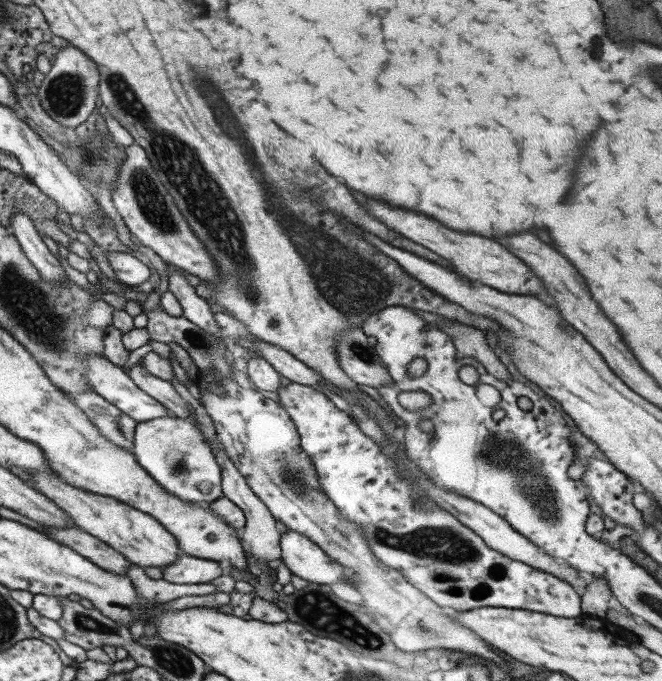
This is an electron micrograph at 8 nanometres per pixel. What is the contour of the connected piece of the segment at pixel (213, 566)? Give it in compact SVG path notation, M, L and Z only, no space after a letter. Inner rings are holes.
M181 556L177 562L161 568L163 580L171 584L209 584L221 578L219 562L215 560L201 560L195 556Z

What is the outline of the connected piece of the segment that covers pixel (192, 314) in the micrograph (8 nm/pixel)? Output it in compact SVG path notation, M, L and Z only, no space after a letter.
M167 270L167 274L169 274L169 288L167 290L177 298L181 312L183 312L181 318L187 318L195 326L199 326L203 332L219 338L219 326L213 320L213 312L209 310L209 304L201 296L197 296L195 288L191 288L181 274L169 272L169 270Z

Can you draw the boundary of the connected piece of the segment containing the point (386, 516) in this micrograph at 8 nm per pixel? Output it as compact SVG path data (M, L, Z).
M289 382L285 386L279 386L277 398L297 428L299 446L313 464L323 496L335 506L339 516L359 526L361 534L365 534L363 540L367 542L367 548L379 562L401 572L401 576L413 588L421 590L435 606L447 608L449 612L469 612L487 606L529 610L549 614L555 618L583 616L579 594L569 582L563 582L553 574L541 572L529 564L523 564L497 550L491 550L489 546L483 544L479 536L475 536L469 528L461 526L461 522L449 516L445 510L439 510L437 506L431 508L427 502L417 504L417 492L411 488L409 482L403 482L393 460L387 458L381 452L381 448L355 426L353 418L347 412L337 410L329 402L329 398L323 396L323 392L317 392L315 388L303 384Z

